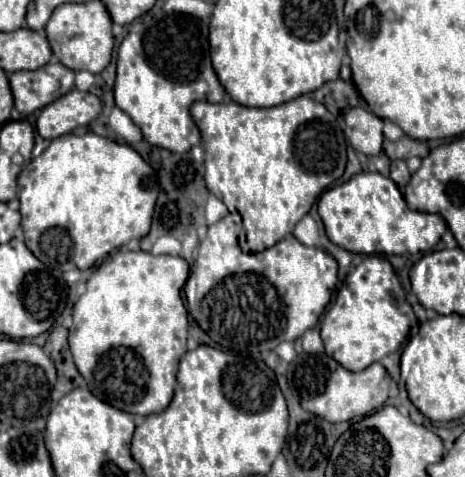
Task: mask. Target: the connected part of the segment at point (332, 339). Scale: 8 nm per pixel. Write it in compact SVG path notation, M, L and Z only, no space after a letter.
M368 256L348 274L348 278L344 280L341 289L337 292L336 300L326 310L322 324L320 324L326 354L352 372L360 372L360 370L368 368L368 364L378 362L386 354L396 352L410 340L407 338L418 333L419 327L420 323L412 306L407 302L405 292L394 274L394 268L384 256Z

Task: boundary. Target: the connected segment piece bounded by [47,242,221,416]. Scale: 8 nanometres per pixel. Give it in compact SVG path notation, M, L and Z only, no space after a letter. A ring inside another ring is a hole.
M180 242L180 252L178 252L178 254L152 254L152 248L150 248L150 250L142 250L142 246L140 246L140 250L133 251L133 250L128 250L124 246L113 251L109 261L105 261L105 259L102 258L102 260L100 260L98 264L95 264L94 266L92 266L92 268L88 268L88 270L78 270L78 268L72 268L72 270L66 270L66 272L60 272L60 270L51 270L47 266L48 272L50 272L50 274L52 274L52 276L54 276L54 278L56 279L85 279L85 277L81 277L81 275L87 274L86 292L84 292L84 294L82 294L82 296L78 298L78 302L74 304L74 312L72 312L72 318L74 318L74 322L72 322L72 328L70 328L70 338L68 338L68 342L69 342L70 352L72 352L72 356L74 356L74 364L76 364L76 368L78 368L78 372L80 372L80 374L84 376L86 384L88 384L88 386L92 386L92 388L90 388L90 392L92 392L92 394L94 394L96 398L100 398L100 400L108 402L108 404L110 404L110 406L114 406L114 408L120 408L120 410L124 410L124 412L130 412L130 414L140 414L140 416L148 416L148 414L156 414L156 412L162 412L162 410L164 410L164 408L166 408L166 406L170 404L170 400L172 400L172 394L174 394L174 388L176 388L176 372L178 372L178 362L180 362L180 358L184 356L184 352L190 352L190 350L196 350L196 348L198 348L198 346L200 345L207 345L210 347L221 349L220 347L212 346L210 344L211 339L208 336L208 334L206 334L206 332L204 332L198 326L198 324L194 321L193 318L189 317L188 312L186 312L186 306L184 306L184 302L182 302L182 296L180 296L180 290L182 290L182 286L184 286L186 278L189 277L189 272L190 272L189 265L191 264L190 262L192 262L194 258L197 257L197 253L198 253L197 242L196 246L192 248L192 252L190 252L190 254L186 254L186 252L184 252L184 244L182 244L182 242Z

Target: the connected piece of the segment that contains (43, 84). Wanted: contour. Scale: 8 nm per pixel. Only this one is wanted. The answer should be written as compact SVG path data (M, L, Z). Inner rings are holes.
M48 62L38 70L18 70L10 74L14 106L24 116L44 108L74 88L74 70L60 62Z

